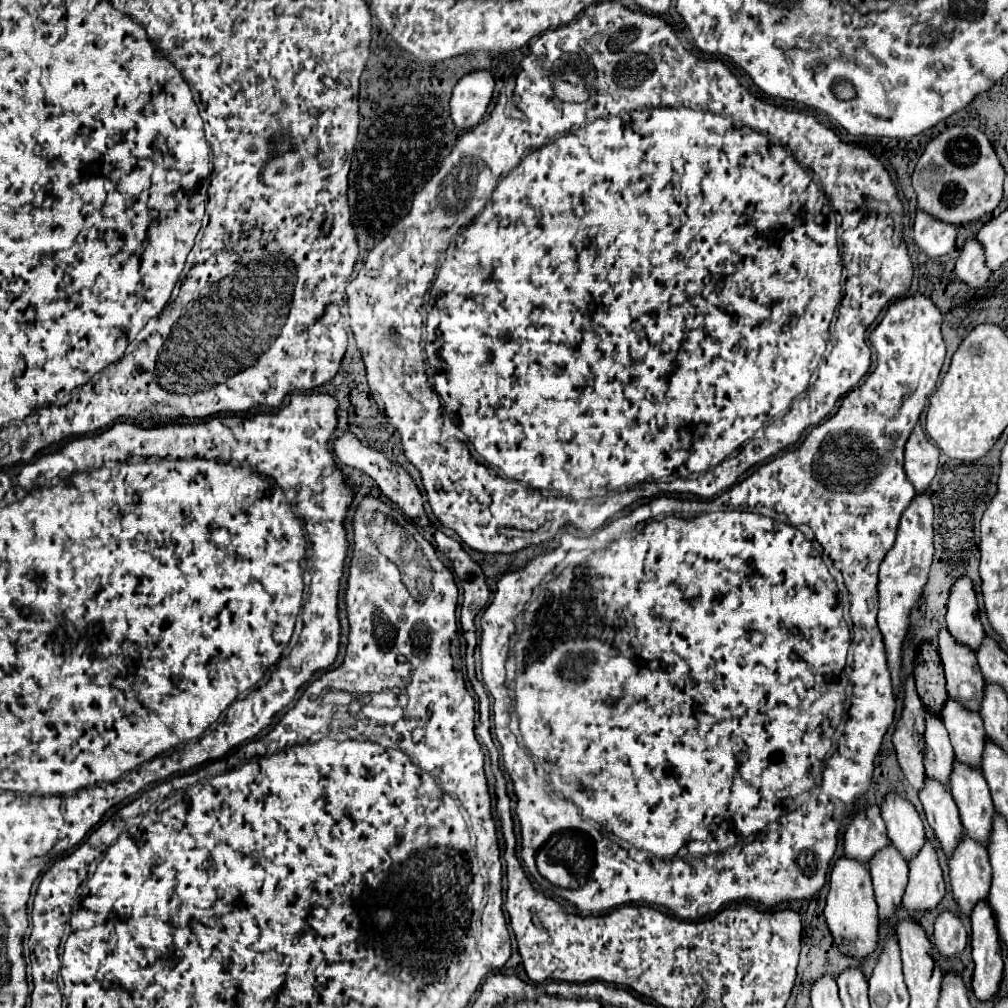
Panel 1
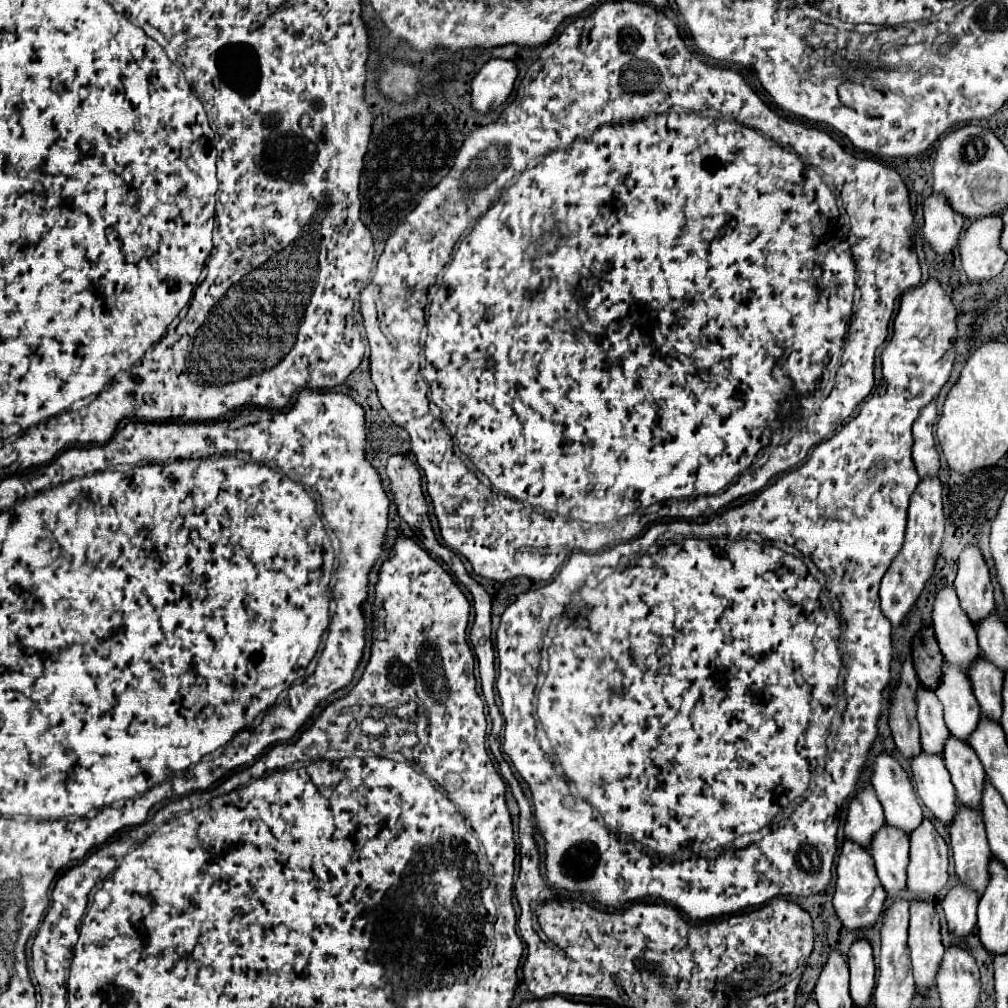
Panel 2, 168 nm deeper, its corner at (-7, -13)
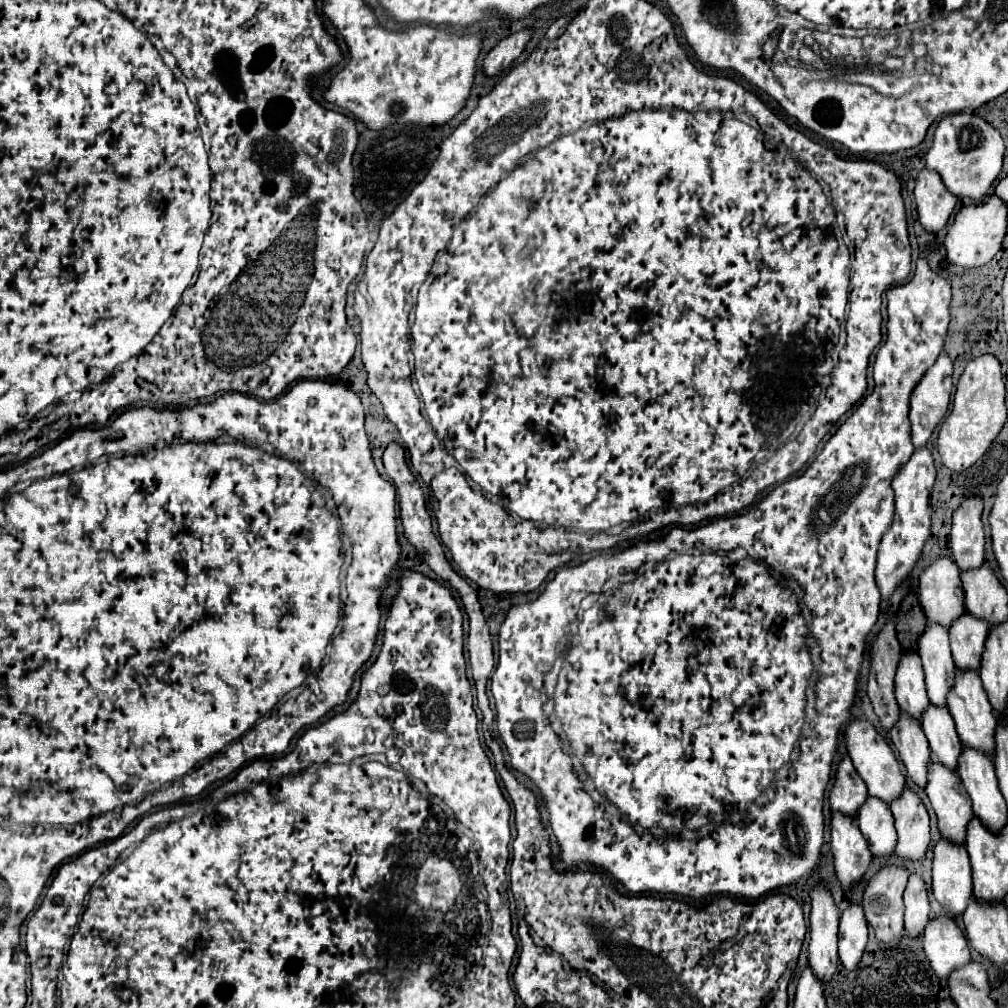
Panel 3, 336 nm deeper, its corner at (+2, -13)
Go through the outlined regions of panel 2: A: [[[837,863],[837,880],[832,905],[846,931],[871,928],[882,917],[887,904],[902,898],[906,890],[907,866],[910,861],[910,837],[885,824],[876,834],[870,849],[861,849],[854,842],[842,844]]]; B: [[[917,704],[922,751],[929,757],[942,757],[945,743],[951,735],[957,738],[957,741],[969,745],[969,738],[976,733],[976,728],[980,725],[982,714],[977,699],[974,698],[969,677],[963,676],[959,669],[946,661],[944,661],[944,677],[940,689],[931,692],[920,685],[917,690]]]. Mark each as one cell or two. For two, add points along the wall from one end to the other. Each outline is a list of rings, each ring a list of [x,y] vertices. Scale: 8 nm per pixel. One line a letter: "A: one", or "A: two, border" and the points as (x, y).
A: two, border (868, 849), (867, 851), (873, 860), (873, 868), (886, 894), (885, 900), (887, 903)
B: two, border (935, 692), (937, 699), (943, 706), (943, 718), (946, 727), (952, 734)

